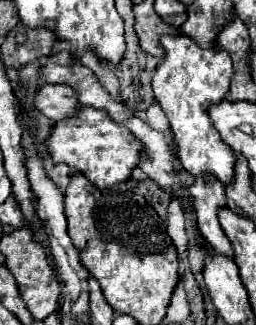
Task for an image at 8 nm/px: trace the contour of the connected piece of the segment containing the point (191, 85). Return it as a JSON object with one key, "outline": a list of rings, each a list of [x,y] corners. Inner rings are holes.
{"outline":[[[161,36],[161,46],[165,48],[165,58],[157,66],[153,76],[153,92],[163,112],[171,122],[171,130],[177,142],[177,158],[185,172],[191,176],[213,174],[223,186],[233,182],[235,154],[225,146],[217,134],[213,122],[209,122],[209,106],[223,102],[229,92],[229,78],[233,76],[233,64],[229,54],[217,52],[213,48],[199,48],[187,36]]]}

